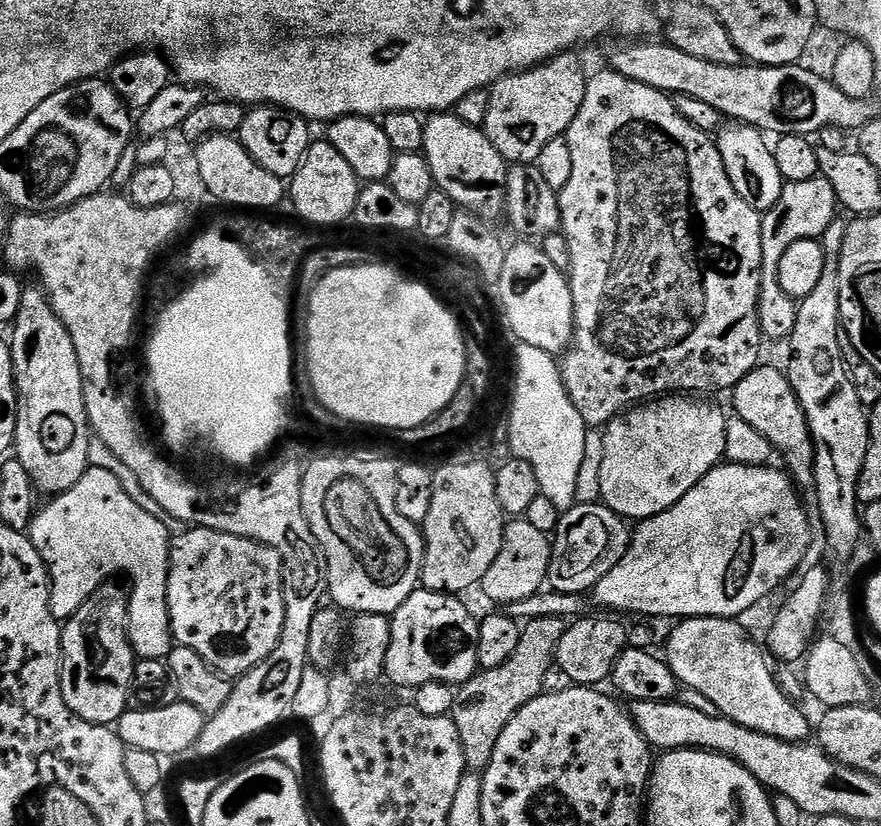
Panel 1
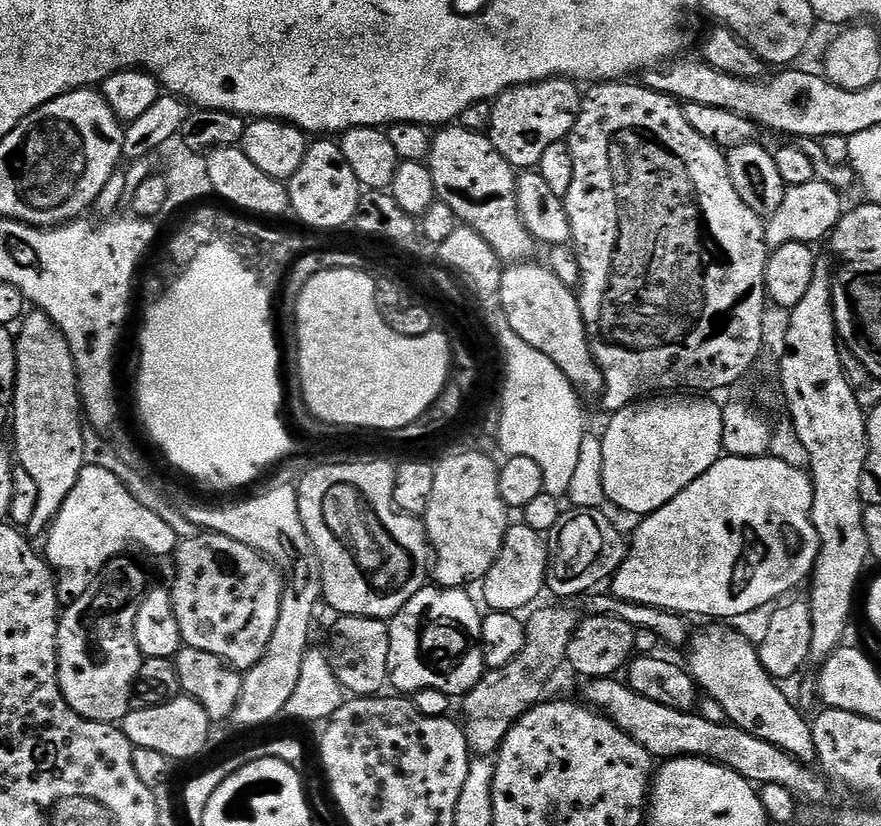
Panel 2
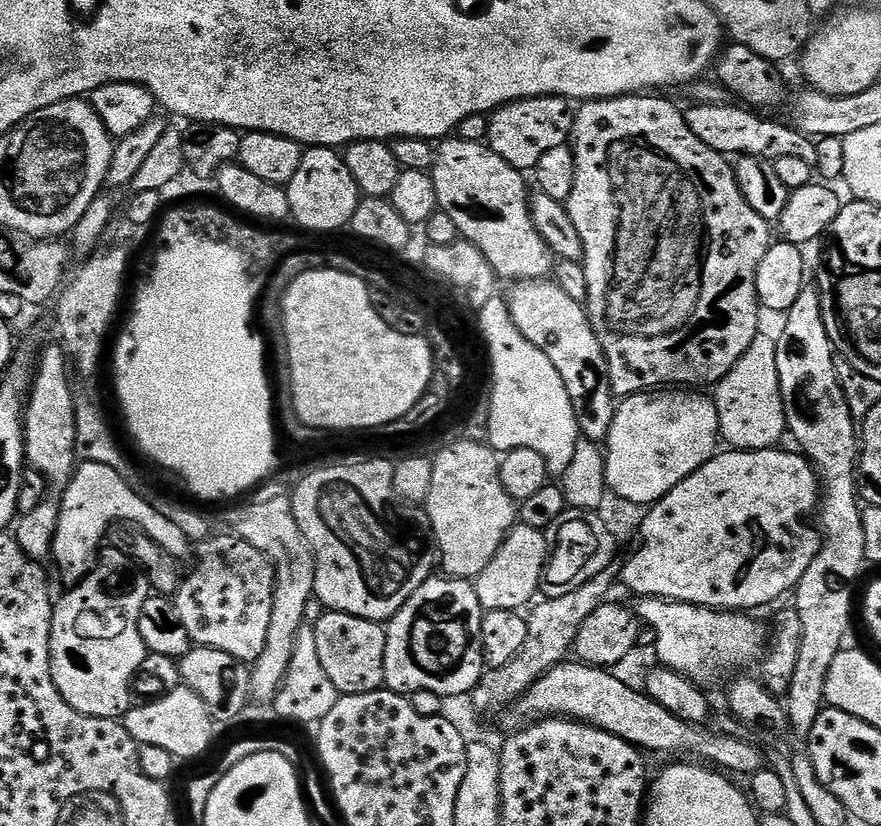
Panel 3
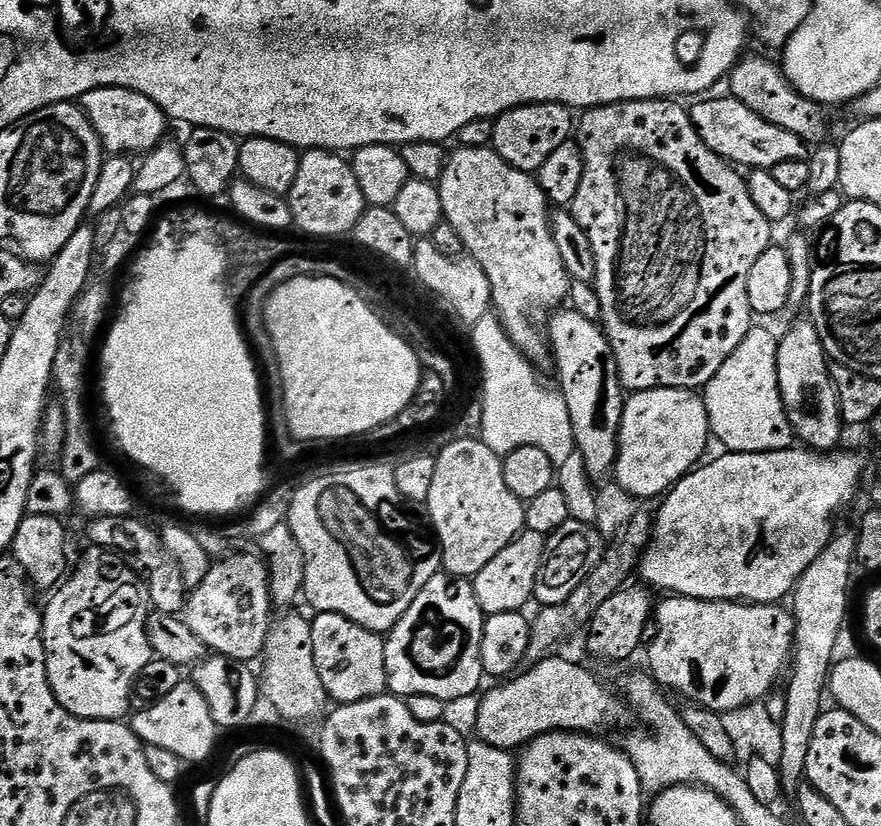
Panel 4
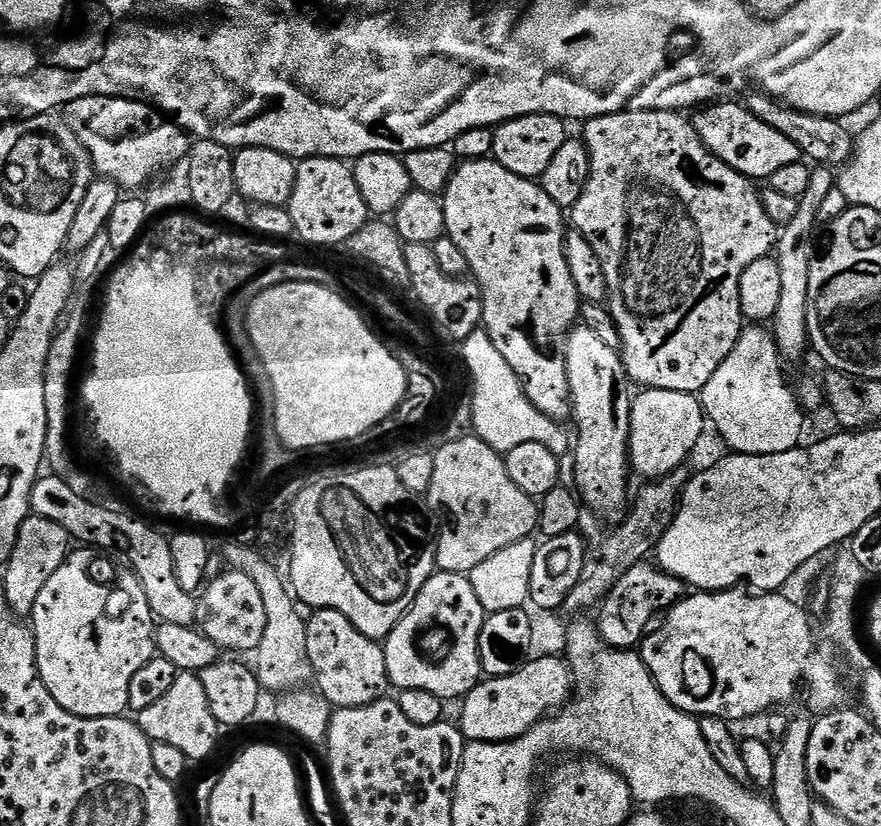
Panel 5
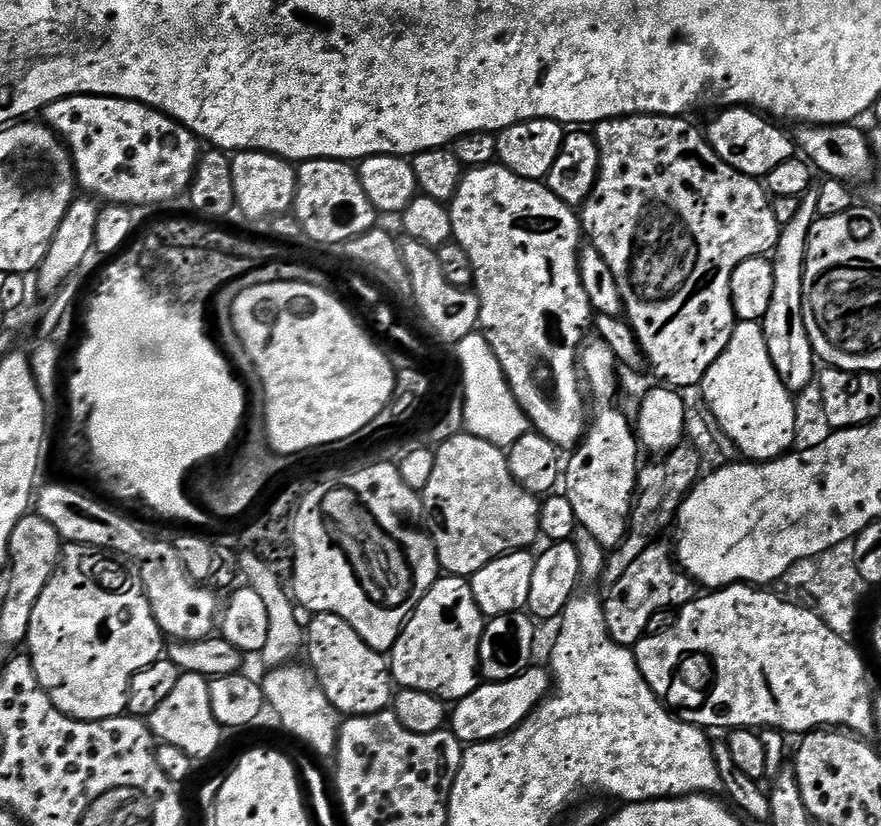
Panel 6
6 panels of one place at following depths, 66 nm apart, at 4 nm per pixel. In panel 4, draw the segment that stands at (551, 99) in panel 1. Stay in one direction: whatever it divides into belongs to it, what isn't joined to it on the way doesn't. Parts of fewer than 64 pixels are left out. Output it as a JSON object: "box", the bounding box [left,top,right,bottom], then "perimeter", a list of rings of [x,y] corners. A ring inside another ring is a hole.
{"box":[491,104,574,174],"perimeter":[[[523,104],[520,108],[512,108],[508,112],[495,117],[492,126],[491,147],[496,149],[505,162],[512,168],[517,168],[529,174],[539,173],[542,162],[558,150],[558,146],[569,143],[574,136],[574,112],[566,104]]]}

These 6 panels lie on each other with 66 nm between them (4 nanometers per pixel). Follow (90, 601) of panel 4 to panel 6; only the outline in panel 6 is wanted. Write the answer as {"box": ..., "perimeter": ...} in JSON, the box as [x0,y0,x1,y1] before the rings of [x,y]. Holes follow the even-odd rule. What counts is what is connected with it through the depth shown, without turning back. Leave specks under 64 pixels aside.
{"box":[26,544,166,720],"perimeter":[[[68,544],[60,553],[60,561],[56,566],[56,572],[46,582],[42,594],[32,607],[28,622],[28,635],[26,637],[26,655],[32,662],[34,674],[44,693],[50,698],[57,710],[65,712],[75,720],[105,720],[122,716],[128,712],[128,687],[132,681],[132,676],[138,674],[150,662],[161,659],[166,652],[166,637],[161,632],[154,614],[150,610],[150,602],[144,596],[144,585],[140,583],[137,573],[131,567],[123,568],[120,564],[115,564],[112,560],[107,560],[105,553],[99,548],[91,548],[89,544]]]}

